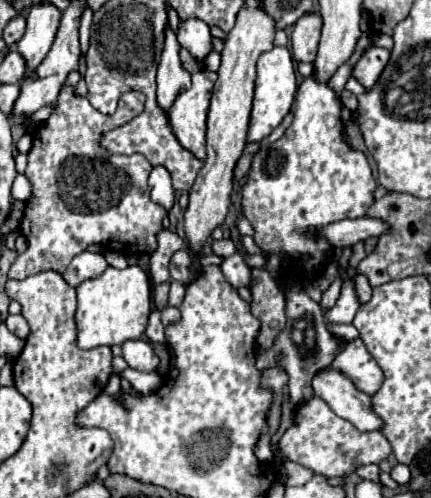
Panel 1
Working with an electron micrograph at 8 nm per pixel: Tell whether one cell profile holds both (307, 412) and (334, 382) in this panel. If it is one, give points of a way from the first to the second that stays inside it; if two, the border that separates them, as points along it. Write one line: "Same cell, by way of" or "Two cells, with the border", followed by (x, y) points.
Two cells, with the border (315, 396), (321, 397), (338, 417), (349, 421), (356, 429), (363, 432), (381, 431)

